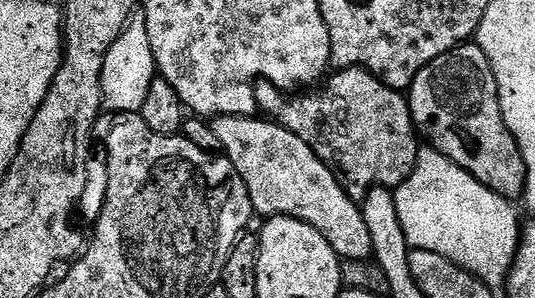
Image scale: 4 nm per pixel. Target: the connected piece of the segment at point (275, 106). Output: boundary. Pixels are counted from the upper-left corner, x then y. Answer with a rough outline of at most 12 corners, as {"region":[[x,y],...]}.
{"region":[[364,67],[259,107],[364,200],[417,164],[408,98]]}

